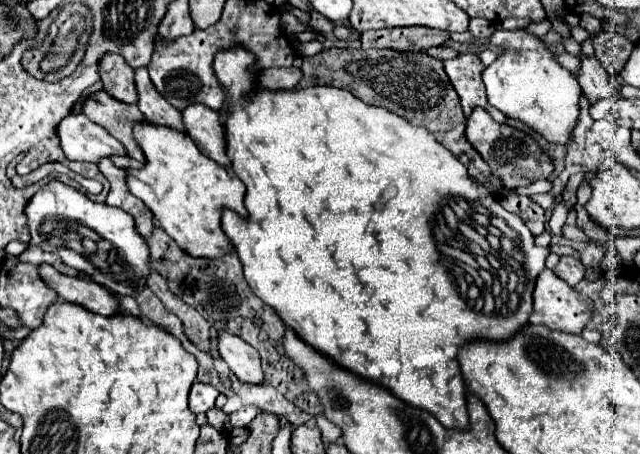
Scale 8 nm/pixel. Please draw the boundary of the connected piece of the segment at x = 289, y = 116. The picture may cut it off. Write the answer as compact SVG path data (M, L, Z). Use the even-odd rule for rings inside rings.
M233 45L233 49L223 49L221 53L217 53L213 61L213 71L215 71L215 77L221 89L225 91L225 103L227 103L225 121L223 121L227 157L231 159L231 171L247 187L247 193L245 193L247 217L241 217L239 213L231 209L221 209L221 215L223 215L221 227L225 235L231 239L243 263L243 273L245 273L249 287L253 289L257 297L261 297L267 305L271 305L279 313L283 323L295 329L295 333L303 341L313 345L317 351L329 355L335 363L347 367L359 377L379 383L381 387L393 391L405 403L429 411L435 419L441 421L441 425L453 427L453 429L465 429L469 419L467 419L467 409L465 409L467 401L463 395L465 383L461 377L459 363L455 361L457 349L465 341L471 341L475 337L489 339L489 341L503 341L513 331L517 331L521 325L529 321L529 313L533 305L531 287L539 271L545 269L545 259L551 253L549 247L537 247L535 237L525 227L521 217L503 209L487 189L477 185L477 181L469 177L467 169L449 153L449 149L437 143L435 137L425 127L415 127L407 123L403 117L387 111L385 107L363 103L357 97L353 97L353 93L337 89L337 87L329 87L329 85L315 85L311 89L299 89L299 91L297 89L289 89L289 91L257 89L257 73L261 73L261 69L255 69L255 59L257 57L253 57L249 49L245 49L243 45ZM445 267L453 275L457 289L453 289L453 281L449 281L449 273L445 273Z

